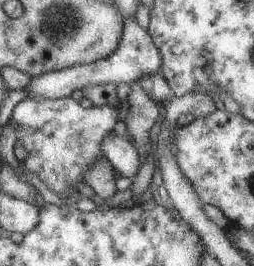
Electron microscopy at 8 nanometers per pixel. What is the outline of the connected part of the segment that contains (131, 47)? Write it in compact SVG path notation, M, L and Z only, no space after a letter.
M128 16L124 18L124 31L117 50L106 59L87 63L86 65L72 65L68 69L51 71L38 77L33 77L24 90L27 91L29 99L37 100L57 100L71 97L74 90L113 82L119 84L125 82L132 84L138 81L140 76L153 74L162 67L162 58L159 50L155 46L153 39L149 36L138 22L136 17Z

